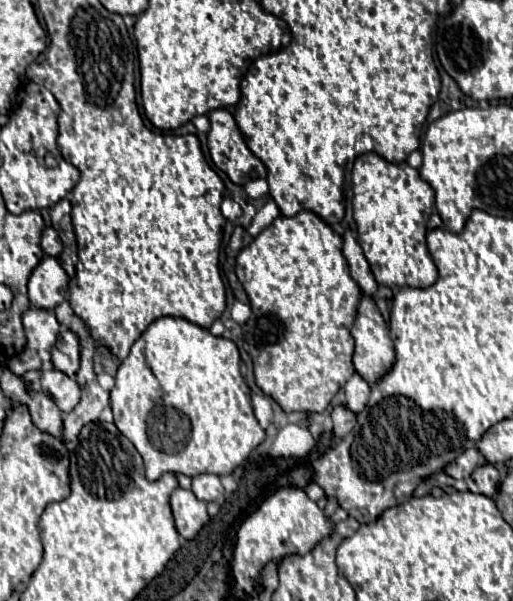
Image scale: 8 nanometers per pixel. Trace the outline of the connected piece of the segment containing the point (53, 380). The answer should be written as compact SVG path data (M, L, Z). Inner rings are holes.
M58 369L42 373L42 393L52 397L62 411L74 409L74 405L80 401L78 383Z

